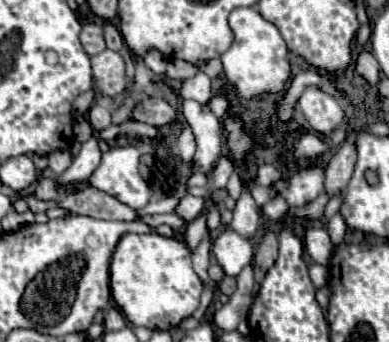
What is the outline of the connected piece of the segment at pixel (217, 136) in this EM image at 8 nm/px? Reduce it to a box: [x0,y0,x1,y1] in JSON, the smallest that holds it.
[183,99,221,173]

